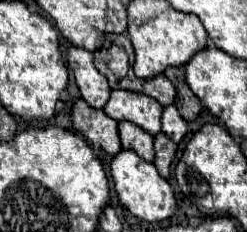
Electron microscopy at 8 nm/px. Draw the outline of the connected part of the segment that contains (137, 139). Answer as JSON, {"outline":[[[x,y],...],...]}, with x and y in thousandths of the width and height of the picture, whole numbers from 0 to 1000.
{"outline":[[[490,522],[482,530],[482,582],[490,582],[498,642],[538,642],[587,694],[628,685],[619,591],[603,573],[587,573],[579,556],[563,556],[555,539],[538,539],[522,522]]]}

